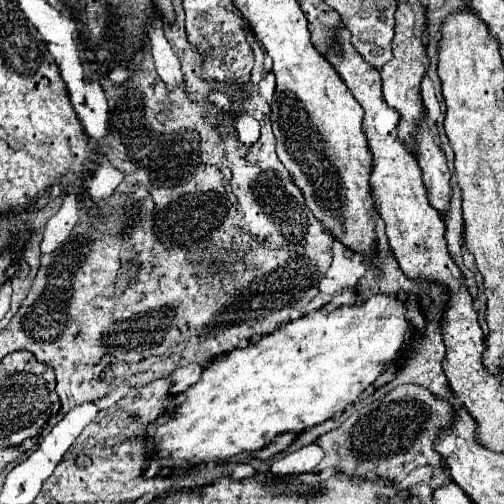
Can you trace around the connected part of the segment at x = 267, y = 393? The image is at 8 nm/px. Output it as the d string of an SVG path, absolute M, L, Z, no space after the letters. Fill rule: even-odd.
M379 293L361 305L341 305L333 311L317 309L297 321L283 323L279 329L261 337L257 343L249 343L245 349L233 349L213 359L195 385L173 397L175 413L165 413L157 423L149 425L149 437L153 439L155 451L163 457L163 465L185 467L185 463L213 463L245 451L257 451L285 431L301 433L337 413L343 413L367 387L375 383L385 363L403 357L401 351L415 333L407 313L407 301Z

